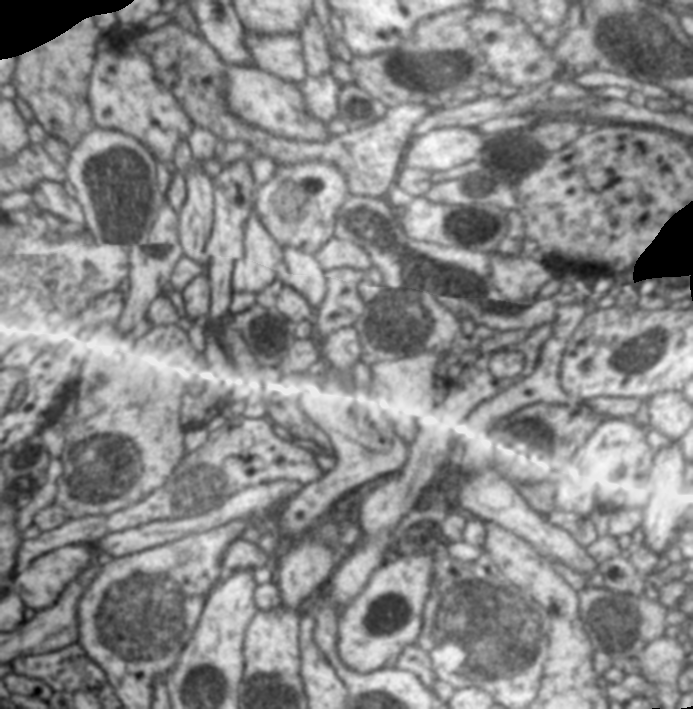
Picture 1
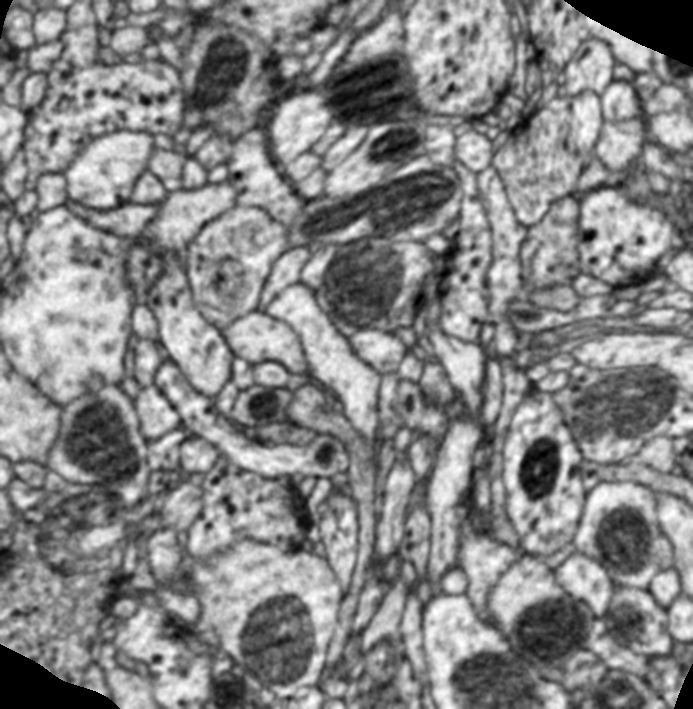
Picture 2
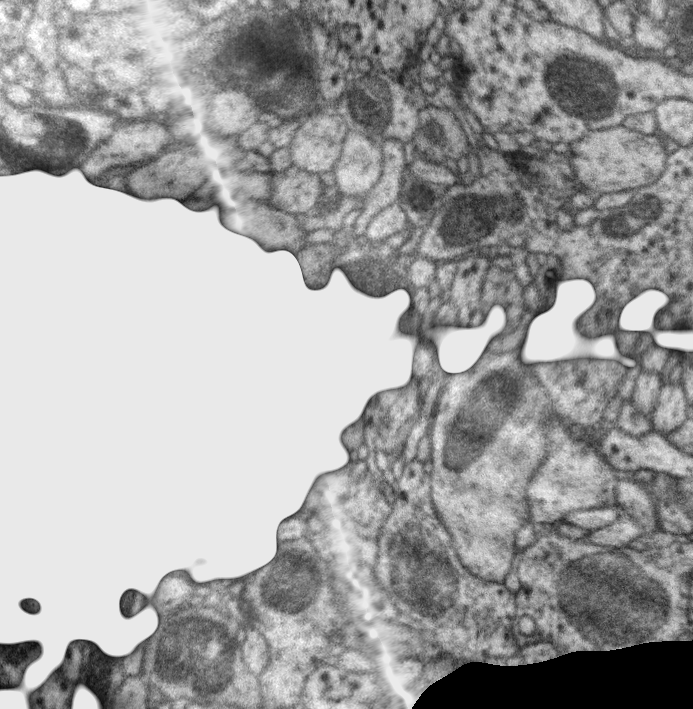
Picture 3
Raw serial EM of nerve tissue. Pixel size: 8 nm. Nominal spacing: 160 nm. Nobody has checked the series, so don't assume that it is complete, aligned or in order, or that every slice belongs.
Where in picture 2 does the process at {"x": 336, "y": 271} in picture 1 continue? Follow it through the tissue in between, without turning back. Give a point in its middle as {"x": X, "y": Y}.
{"x": 311, "y": 273}

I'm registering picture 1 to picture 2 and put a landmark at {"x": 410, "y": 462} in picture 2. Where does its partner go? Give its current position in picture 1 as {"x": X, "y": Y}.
{"x": 324, "y": 475}

